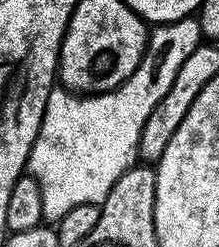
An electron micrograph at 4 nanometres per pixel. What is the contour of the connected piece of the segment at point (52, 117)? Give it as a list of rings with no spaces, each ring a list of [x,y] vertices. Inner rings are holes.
[[[194,16],[165,21],[150,30],[147,50],[137,71],[116,89],[80,95],[66,87],[52,88],[26,167],[26,172],[41,183],[43,215],[48,222],[58,223],[73,207],[81,207],[81,203],[99,205],[109,195],[113,183],[136,164],[145,119],[165,99],[165,91],[173,87],[177,70],[203,40]]]

